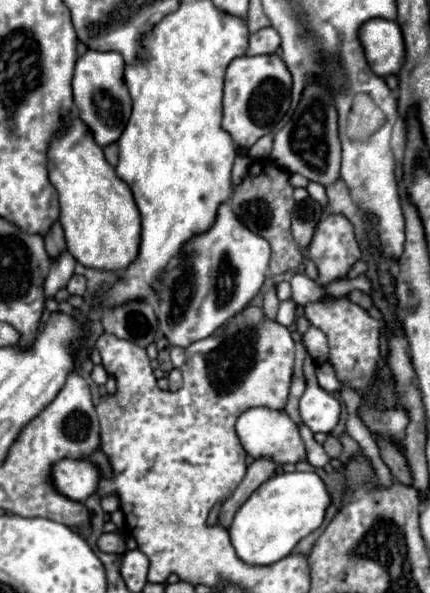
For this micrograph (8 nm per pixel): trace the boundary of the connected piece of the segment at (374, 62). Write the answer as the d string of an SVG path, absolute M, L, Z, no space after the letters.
M367 20L359 28L359 42L369 68L377 76L397 74L403 66L403 36L393 20Z

